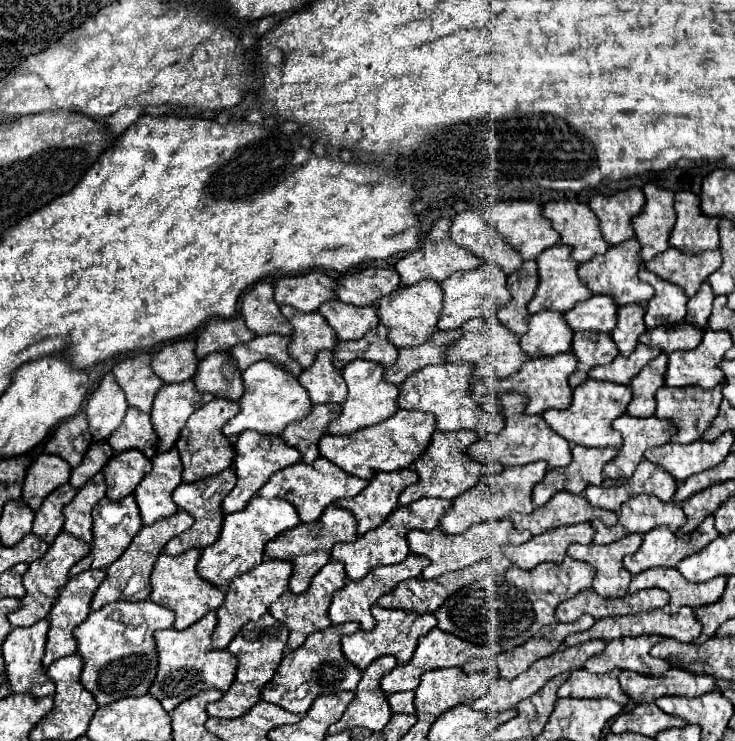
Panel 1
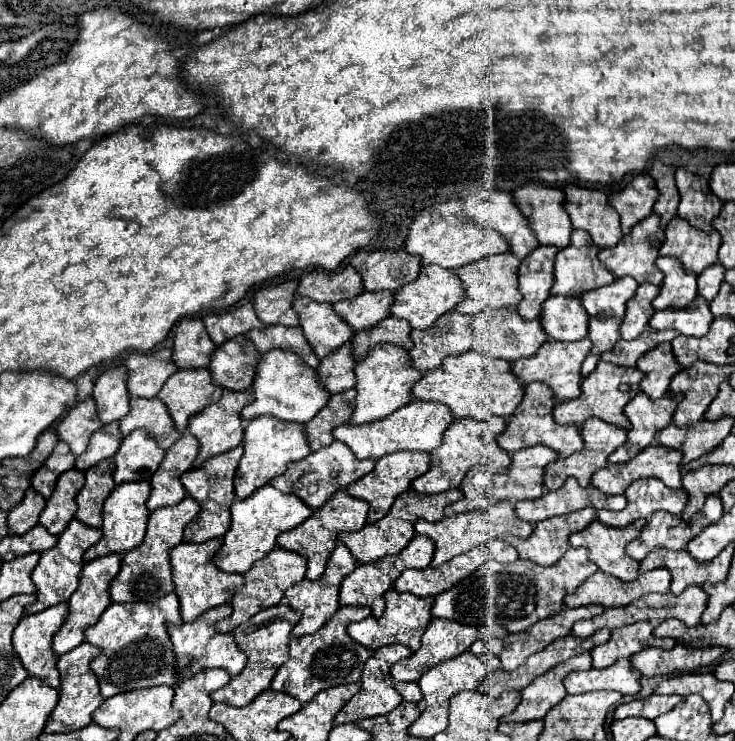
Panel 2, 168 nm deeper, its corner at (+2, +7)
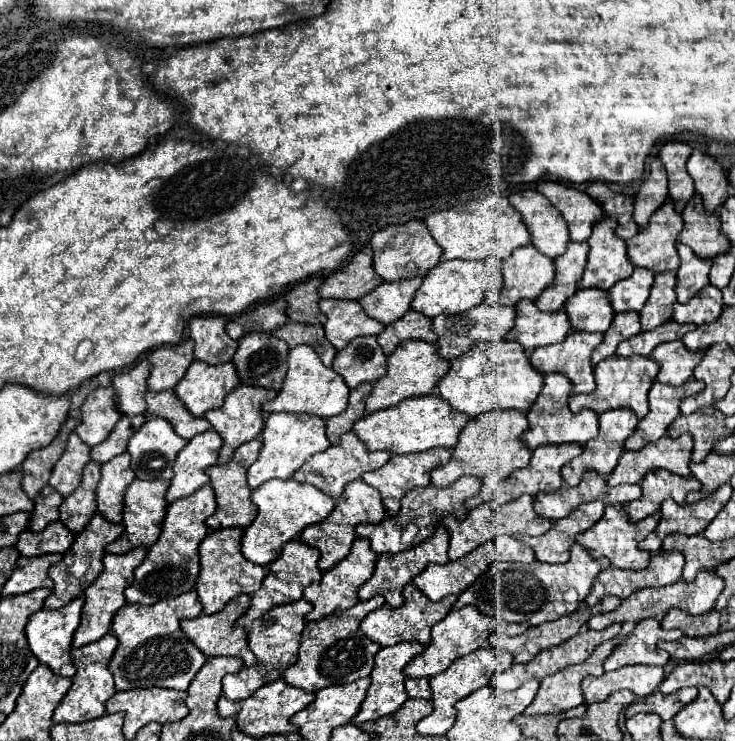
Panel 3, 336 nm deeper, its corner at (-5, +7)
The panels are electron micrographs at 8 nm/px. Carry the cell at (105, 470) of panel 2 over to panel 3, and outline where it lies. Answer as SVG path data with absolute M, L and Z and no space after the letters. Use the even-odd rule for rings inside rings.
M123 453L107 461L101 469L101 481L97 485L97 511L113 523L123 521L125 489L135 479L129 461L131 461L129 453Z

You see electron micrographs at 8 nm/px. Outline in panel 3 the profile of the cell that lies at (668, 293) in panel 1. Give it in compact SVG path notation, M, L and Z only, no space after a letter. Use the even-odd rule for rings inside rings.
M677 243L677 251L681 257L681 267L677 271L677 301L687 303L709 283L709 269L713 259L697 257L687 245Z

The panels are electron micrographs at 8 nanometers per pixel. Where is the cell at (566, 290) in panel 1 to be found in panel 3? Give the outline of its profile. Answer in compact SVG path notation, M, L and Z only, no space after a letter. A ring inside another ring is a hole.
M603 219L593 227L593 235L589 237L589 257L583 279L579 287L599 287L609 289L613 283L629 277L635 265L629 261L625 241L615 235L617 223L613 219Z

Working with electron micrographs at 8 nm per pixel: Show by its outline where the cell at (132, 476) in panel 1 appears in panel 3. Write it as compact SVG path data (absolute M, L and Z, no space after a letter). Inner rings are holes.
M147 417L143 427L129 439L131 469L137 479L171 479L177 453L187 439L177 437L173 425L161 417Z

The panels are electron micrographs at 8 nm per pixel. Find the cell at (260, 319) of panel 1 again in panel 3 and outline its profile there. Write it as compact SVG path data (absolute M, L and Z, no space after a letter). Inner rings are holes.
M311 277L299 285L295 285L289 293L287 293L287 315L291 321L297 323L309 323L309 325L317 325L317 323L325 323L325 315L319 311L319 287L323 283L323 277Z

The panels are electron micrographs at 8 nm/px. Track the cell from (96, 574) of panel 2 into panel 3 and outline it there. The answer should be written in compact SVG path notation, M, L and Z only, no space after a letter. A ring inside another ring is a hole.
M145 547L131 549L129 553L123 553L123 555L113 555L113 553L105 555L105 559L103 559L103 563L105 563L103 573L85 591L85 605L83 605L83 613L81 613L81 625L77 627L77 631L73 635L73 647L83 647L87 643L99 641L111 629L113 615L123 605L127 605L123 591L133 583L133 571L135 571L135 567L141 565L141 561L145 559L145 555L147 555Z

